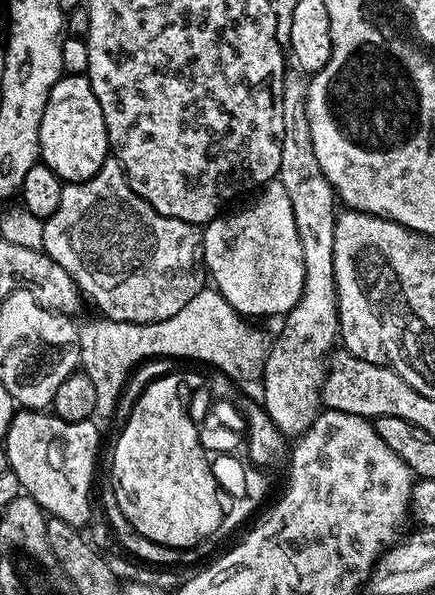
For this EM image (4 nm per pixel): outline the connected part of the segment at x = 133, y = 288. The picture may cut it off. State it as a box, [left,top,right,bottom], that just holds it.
[42,157,206,323]

